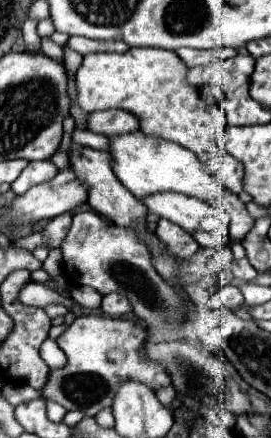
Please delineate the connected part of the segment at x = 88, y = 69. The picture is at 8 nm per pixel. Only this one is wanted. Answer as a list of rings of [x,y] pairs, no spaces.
[[[139,47],[127,53],[91,53],[83,57],[83,65],[77,71],[77,101],[87,113],[113,107],[131,111],[139,117],[141,131],[175,141],[193,151],[197,159],[207,165],[207,173],[217,177],[233,193],[241,193],[243,167],[239,167],[237,159],[227,155],[217,137],[227,125],[225,111],[219,105],[209,109],[199,89],[185,83],[185,73],[187,65],[173,51]]]

